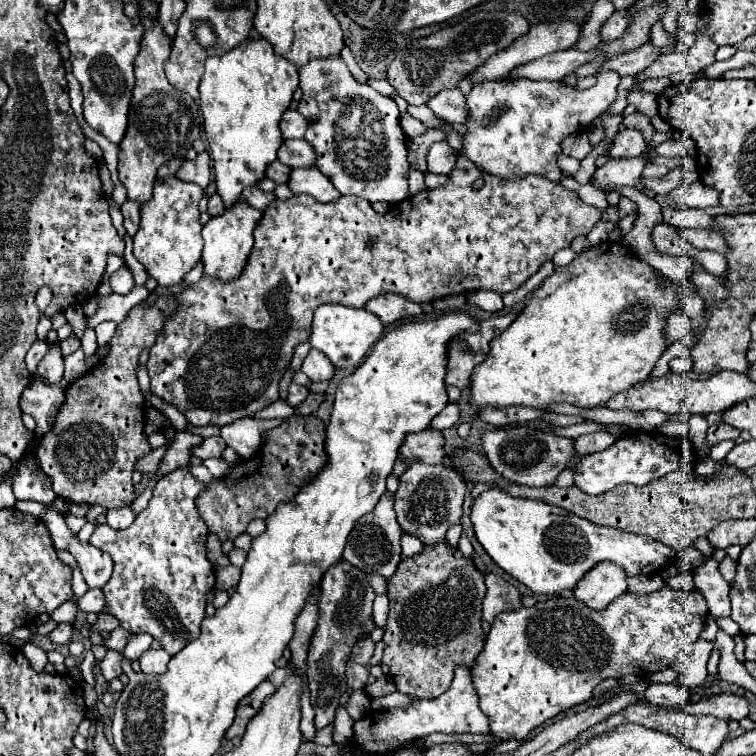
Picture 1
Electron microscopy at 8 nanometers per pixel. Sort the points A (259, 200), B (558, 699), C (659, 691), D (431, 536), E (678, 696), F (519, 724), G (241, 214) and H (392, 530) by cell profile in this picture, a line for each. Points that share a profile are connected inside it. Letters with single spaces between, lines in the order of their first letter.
A
B F
C E
D
G
H

